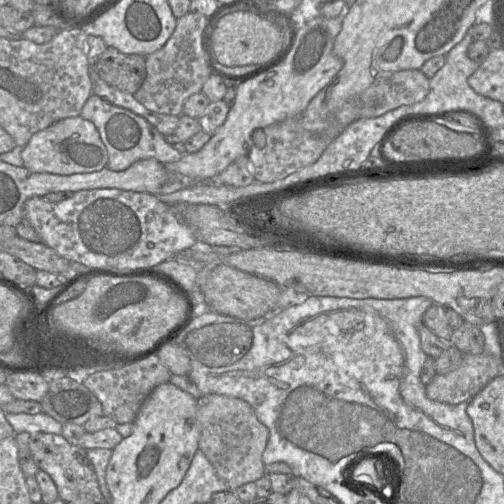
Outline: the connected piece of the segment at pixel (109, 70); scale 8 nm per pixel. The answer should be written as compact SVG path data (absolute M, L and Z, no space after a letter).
M113 47L105 49L94 68L108 85L129 94L140 88L146 76L145 56L123 54Z

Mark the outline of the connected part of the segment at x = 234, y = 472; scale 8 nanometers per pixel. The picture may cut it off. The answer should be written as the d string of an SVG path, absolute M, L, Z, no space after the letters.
M207 394L198 399L197 419L200 425L199 450L204 453L230 491L265 476L262 454L269 431L248 402L221 394Z

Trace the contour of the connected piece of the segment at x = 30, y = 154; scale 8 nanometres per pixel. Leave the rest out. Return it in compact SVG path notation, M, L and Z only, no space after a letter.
M80 116L64 118L32 135L21 152L23 167L31 172L71 175L107 167L108 152L95 125Z

